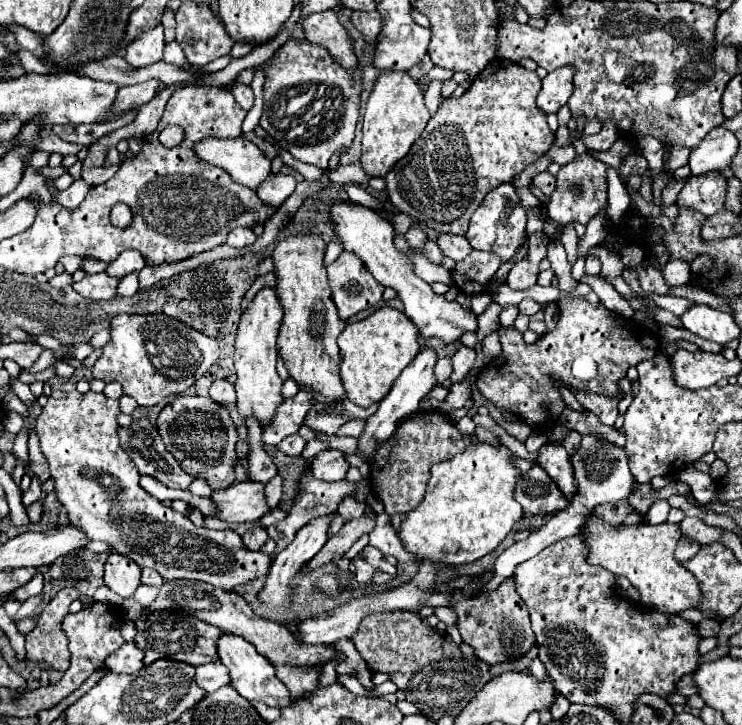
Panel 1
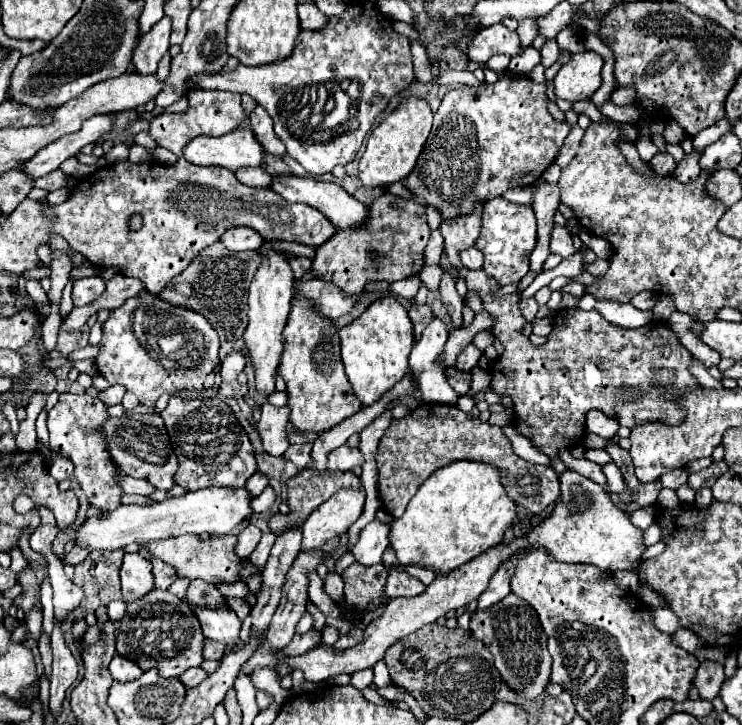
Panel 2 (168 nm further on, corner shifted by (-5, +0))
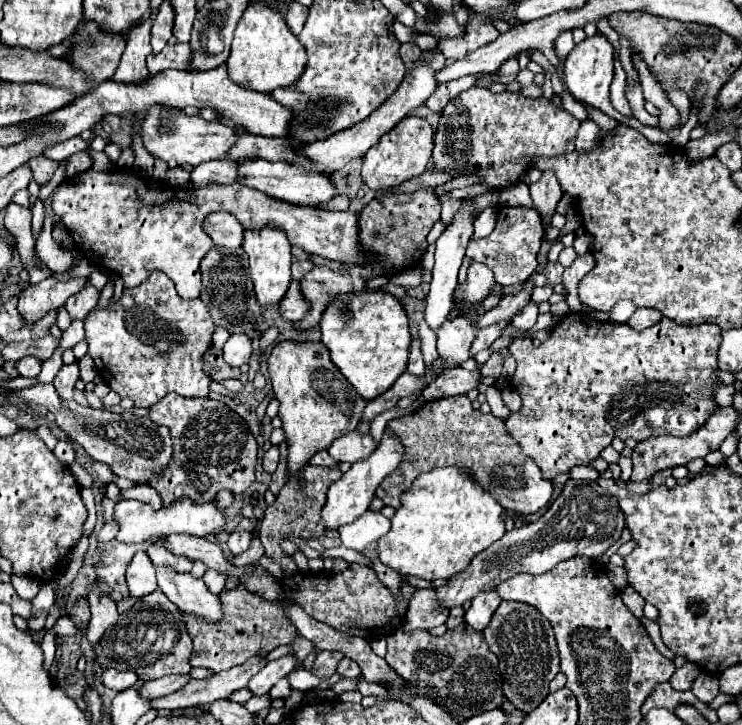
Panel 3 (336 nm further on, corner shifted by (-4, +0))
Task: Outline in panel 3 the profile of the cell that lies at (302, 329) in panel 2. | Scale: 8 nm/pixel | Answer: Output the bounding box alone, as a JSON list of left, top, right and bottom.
[267,340,365,474]

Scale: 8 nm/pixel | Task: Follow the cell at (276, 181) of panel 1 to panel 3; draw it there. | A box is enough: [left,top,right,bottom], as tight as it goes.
[191,160,237,184]

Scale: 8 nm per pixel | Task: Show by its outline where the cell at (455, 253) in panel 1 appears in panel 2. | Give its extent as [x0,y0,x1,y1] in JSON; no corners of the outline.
[460,248,484,270]

